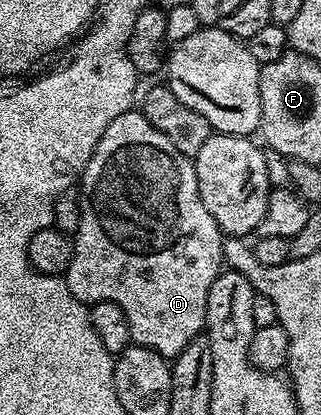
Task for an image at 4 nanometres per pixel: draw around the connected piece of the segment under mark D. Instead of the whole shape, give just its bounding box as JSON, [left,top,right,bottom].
[63,111,223,359]

